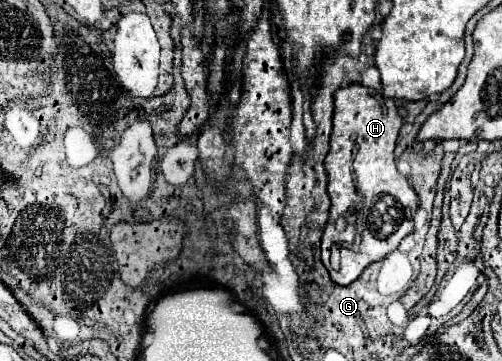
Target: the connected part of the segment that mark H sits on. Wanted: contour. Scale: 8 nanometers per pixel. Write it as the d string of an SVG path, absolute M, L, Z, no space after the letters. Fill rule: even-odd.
M361 84L343 86L335 90L333 98L331 150L325 158L331 210L321 238L321 258L331 280L339 286L347 286L357 280L369 264L383 260L413 232L413 214L419 206L419 198L409 180L395 166L393 150L403 124L395 100L383 100L381 92ZM339 220L345 222L343 230L337 228ZM333 246L341 252L341 266L337 270L331 268L329 262Z

